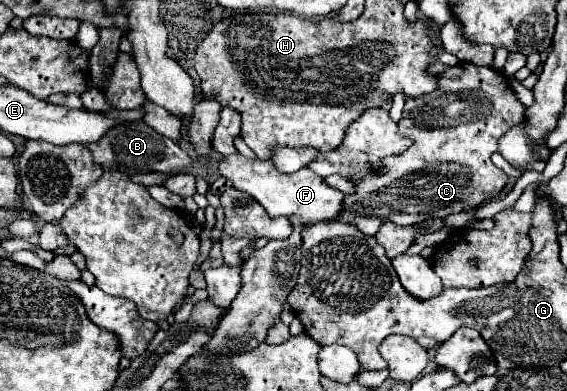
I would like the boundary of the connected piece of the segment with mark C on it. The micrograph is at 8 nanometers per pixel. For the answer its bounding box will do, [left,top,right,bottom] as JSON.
[337,62,525,236]

